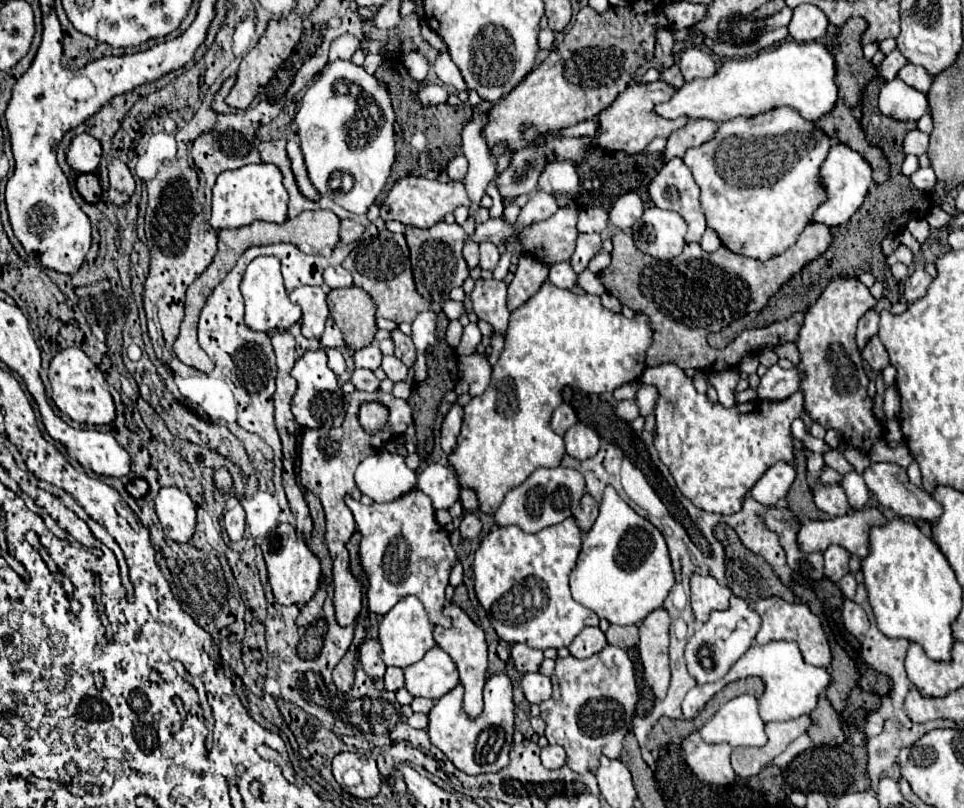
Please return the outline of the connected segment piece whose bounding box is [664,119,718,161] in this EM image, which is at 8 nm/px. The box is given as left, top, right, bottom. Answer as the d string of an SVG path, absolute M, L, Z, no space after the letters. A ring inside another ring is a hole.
M708 119L688 121L682 129L676 129L668 137L668 145L664 149L664 161L670 161L674 157L682 157L688 147L698 147L698 145L714 139L716 131L718 131L716 121L708 121Z

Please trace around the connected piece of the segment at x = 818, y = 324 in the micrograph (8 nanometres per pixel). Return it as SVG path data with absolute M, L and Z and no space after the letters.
M834 277L818 301L806 311L798 339L794 341L800 353L796 369L802 373L800 391L804 393L804 411L824 429L840 431L848 445L864 453L870 451L882 431L872 413L872 399L866 395L868 377L862 369L854 335L858 319L874 305L876 299L858 277Z

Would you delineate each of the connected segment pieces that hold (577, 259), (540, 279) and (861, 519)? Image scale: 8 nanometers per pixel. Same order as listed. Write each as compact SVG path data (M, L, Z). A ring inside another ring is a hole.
M580 233L576 239L576 249L570 257L570 265L576 273L584 271L588 261L600 251L600 235L598 233Z
M520 253L518 271L508 285L508 309L514 311L524 305L548 281L548 265L530 253Z
M870 507L870 509L860 509L860 511L852 511L852 513L846 513L842 517L834 517L834 519L828 519L828 521L806 521L806 523L800 523L800 531L798 531L798 545L804 553L814 553L814 551L826 551L830 545L840 545L844 547L846 551L850 551L852 555L858 555L858 557L866 557L868 555L868 531L872 525L884 525L886 523L886 517Z

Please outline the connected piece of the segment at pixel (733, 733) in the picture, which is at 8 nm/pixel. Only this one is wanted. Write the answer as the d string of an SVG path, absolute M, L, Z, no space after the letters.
M740 695L724 703L700 729L700 735L706 743L728 743L732 747L762 747L768 739L754 695Z

